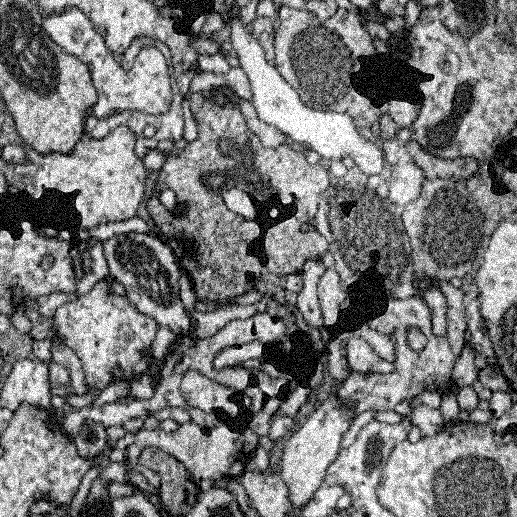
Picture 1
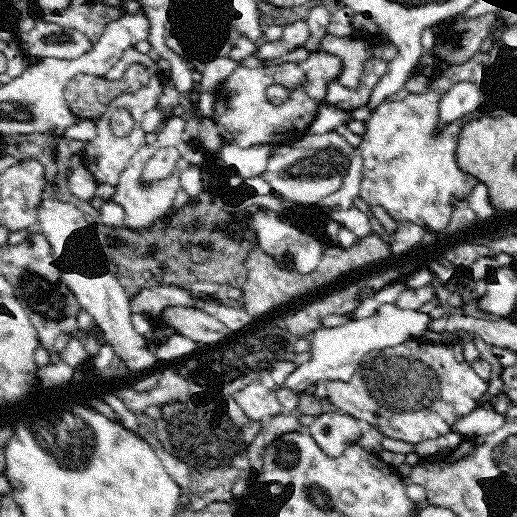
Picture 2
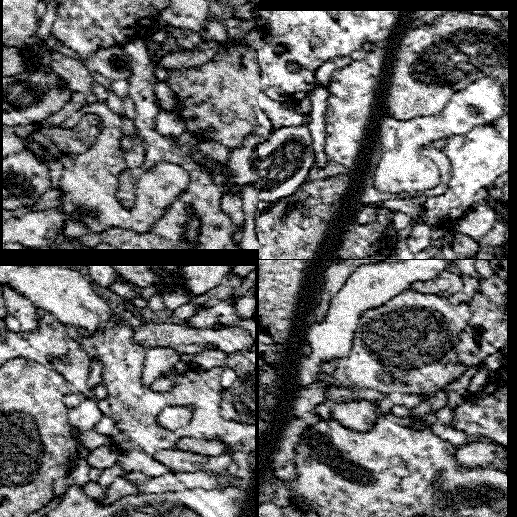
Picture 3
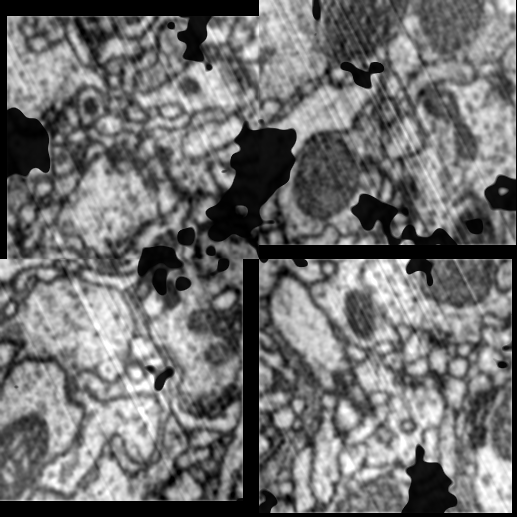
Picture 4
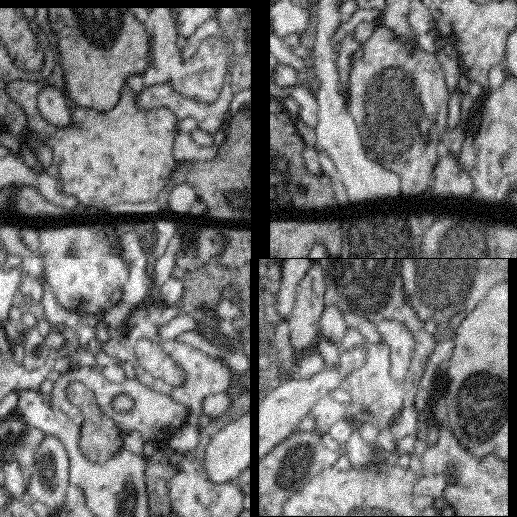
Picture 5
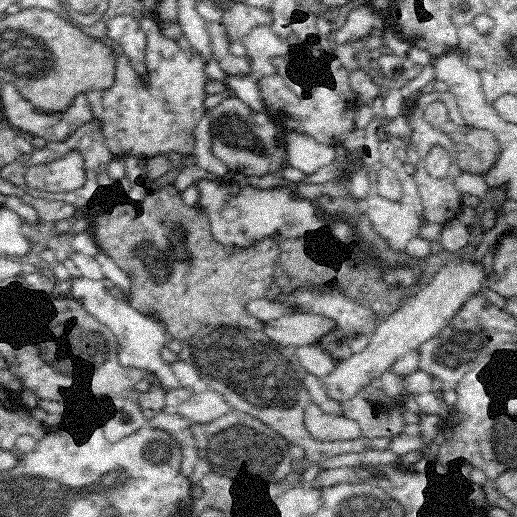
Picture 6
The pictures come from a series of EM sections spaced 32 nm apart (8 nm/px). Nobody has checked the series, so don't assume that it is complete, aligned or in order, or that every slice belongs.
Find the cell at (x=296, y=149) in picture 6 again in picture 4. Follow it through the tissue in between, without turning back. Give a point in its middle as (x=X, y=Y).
(x=167, y=196)

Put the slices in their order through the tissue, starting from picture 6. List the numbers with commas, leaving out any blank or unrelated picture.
6, 2, 5, 4, 1, 3

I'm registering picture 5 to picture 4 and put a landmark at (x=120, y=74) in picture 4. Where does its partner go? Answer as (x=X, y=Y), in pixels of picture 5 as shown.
(x=54, y=393)

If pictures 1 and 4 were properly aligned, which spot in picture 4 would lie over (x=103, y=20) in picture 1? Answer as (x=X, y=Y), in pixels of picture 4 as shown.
(x=94, y=486)

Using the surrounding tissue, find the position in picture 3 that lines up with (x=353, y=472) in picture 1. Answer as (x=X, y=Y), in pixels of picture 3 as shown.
(x=43, y=336)

